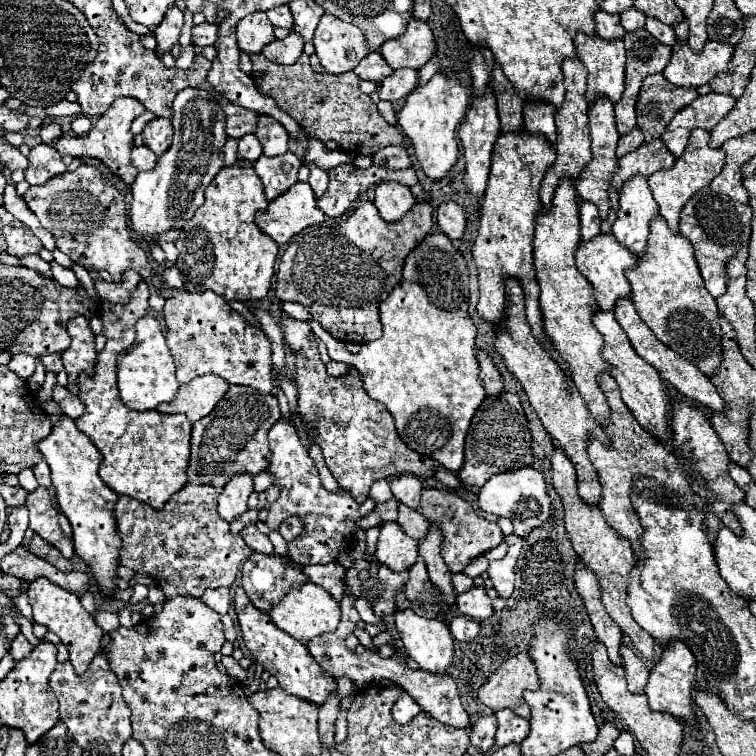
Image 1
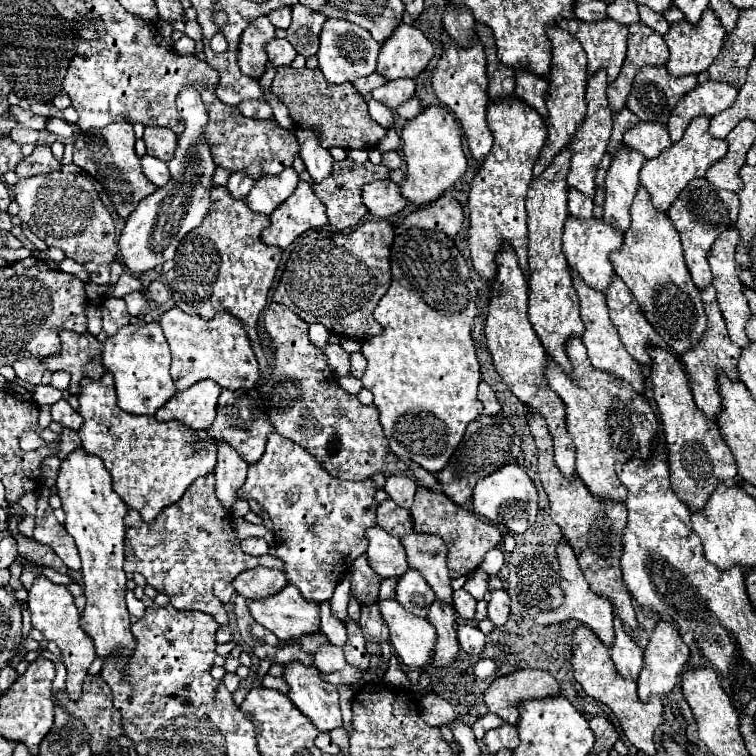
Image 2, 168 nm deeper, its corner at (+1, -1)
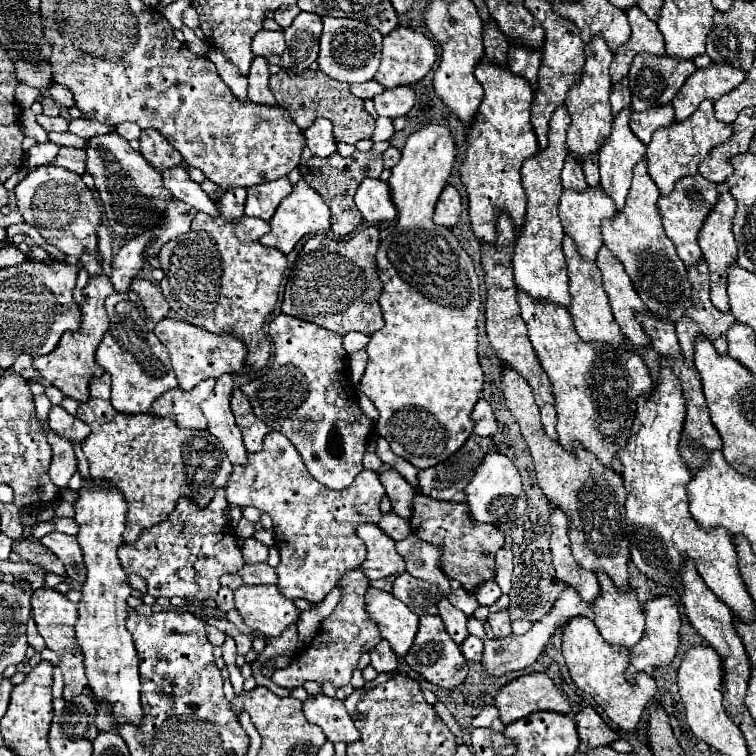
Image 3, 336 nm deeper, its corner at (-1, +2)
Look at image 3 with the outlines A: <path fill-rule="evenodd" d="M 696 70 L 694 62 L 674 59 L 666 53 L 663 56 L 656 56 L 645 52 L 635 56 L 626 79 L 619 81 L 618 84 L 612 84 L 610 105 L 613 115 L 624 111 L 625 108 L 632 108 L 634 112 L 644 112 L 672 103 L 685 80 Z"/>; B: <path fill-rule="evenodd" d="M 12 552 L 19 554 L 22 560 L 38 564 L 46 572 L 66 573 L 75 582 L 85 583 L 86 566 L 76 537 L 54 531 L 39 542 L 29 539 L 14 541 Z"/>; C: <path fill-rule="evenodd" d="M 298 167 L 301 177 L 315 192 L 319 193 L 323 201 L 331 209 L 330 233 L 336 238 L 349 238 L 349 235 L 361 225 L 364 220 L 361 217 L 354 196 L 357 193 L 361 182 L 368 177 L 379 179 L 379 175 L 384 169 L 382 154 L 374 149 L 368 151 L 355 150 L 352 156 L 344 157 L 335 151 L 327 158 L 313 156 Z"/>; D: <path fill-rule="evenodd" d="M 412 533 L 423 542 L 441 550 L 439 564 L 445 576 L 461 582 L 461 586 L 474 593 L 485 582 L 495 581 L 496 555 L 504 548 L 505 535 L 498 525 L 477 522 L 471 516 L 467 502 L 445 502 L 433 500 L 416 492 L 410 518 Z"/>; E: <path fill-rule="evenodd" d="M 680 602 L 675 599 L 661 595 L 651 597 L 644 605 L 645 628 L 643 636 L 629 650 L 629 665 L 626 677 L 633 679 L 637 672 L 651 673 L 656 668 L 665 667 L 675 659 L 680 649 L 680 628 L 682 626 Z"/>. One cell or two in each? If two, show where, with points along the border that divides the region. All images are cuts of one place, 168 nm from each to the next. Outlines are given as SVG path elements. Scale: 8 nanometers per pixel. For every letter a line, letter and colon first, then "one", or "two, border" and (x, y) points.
A: two, border (627, 78), (631, 98), (630, 107)
B: two, border (39, 542), (60, 559), (66, 572)
C: one
D: one
E: one

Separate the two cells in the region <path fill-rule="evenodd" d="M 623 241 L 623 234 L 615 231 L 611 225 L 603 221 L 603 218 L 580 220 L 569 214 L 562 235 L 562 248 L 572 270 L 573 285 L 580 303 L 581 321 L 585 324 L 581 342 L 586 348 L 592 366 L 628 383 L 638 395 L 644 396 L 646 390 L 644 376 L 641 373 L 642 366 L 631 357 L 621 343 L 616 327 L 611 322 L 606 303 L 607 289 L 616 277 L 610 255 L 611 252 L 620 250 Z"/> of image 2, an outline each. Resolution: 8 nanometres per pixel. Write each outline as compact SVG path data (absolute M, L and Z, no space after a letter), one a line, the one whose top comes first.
M575 217L567 218L562 235L562 248L569 268L583 279L586 285L592 289L606 294L613 278L616 277L613 265L610 260L611 252L620 250L624 241L622 233L618 233L603 221L603 218L580 220Z
M572 272L572 279L580 303L581 321L585 324L581 342L586 348L587 356L591 360L592 366L599 369L599 371L610 373L610 375L615 376L624 383L628 383L638 395L644 396L646 390L644 376L641 373L642 366L635 361L635 358L631 357L631 354L621 343L616 327L611 322L606 303L606 294L586 285L583 279L574 272Z

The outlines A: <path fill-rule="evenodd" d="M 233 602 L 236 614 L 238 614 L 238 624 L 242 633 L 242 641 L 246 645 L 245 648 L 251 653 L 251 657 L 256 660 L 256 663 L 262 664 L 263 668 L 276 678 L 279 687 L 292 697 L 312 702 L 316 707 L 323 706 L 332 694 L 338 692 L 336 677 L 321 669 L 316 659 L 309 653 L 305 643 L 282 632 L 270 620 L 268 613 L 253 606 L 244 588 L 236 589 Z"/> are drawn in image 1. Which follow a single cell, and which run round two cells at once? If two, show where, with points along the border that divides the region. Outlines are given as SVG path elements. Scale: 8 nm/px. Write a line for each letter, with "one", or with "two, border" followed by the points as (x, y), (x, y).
A: one

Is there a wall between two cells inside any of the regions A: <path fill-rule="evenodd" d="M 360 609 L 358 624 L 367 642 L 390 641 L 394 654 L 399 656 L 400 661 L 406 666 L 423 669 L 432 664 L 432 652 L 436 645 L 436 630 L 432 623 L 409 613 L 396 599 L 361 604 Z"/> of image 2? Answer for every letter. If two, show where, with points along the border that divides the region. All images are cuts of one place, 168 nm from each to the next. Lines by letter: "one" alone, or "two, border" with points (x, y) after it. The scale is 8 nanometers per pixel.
A: two, border (378, 602), (379, 613), (387, 625), (390, 640)

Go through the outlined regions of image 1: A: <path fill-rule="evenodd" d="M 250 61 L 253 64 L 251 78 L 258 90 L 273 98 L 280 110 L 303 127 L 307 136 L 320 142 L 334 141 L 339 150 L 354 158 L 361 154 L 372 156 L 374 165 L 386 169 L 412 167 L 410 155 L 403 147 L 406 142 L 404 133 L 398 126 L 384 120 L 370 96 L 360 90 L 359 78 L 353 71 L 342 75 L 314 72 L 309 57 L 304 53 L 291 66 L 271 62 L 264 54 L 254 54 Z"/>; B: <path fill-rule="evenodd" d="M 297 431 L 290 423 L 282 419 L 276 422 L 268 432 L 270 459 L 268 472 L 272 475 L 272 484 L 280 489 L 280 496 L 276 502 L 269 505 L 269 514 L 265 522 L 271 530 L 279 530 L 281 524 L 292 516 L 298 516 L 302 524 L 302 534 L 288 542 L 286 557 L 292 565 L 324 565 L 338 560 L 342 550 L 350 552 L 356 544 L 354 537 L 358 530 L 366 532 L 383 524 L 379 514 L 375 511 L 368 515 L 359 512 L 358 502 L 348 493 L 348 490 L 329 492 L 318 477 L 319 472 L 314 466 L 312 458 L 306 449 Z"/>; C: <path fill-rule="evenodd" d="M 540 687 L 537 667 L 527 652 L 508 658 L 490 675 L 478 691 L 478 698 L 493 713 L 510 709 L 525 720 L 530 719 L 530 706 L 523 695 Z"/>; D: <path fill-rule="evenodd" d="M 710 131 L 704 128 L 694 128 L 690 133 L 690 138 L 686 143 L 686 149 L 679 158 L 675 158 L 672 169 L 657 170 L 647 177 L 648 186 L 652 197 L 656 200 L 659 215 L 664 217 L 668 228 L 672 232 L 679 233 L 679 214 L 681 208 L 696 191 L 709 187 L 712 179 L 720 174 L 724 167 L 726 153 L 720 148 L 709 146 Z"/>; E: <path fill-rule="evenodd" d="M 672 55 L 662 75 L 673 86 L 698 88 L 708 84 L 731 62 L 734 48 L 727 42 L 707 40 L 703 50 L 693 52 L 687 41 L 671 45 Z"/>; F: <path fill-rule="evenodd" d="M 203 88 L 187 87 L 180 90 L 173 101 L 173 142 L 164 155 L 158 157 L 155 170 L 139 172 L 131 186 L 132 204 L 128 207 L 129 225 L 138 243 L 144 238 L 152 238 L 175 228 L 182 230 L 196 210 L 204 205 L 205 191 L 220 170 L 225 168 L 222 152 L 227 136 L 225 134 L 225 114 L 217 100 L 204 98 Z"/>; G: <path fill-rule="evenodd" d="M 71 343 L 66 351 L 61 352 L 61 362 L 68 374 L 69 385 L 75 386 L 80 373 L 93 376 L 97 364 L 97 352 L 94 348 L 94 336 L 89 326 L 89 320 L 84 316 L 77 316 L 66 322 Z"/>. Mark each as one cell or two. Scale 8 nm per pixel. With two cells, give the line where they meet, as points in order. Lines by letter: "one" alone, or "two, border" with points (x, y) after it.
A: two, border (402, 145), (386, 145), (373, 157)
B: one
C: one
D: one
E: one
F: one
G: one

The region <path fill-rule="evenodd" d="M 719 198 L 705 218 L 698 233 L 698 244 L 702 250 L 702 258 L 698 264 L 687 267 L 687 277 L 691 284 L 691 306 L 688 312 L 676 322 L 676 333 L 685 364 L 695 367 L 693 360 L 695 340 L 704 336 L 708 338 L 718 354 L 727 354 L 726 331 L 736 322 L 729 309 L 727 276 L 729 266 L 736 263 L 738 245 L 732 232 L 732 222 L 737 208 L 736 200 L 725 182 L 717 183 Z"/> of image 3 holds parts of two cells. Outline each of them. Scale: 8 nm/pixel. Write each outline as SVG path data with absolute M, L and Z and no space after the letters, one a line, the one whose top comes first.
M725 182L717 183L717 190L720 192L719 198L715 206L713 206L712 211L709 212L707 218L705 218L703 225L701 225L697 240L702 250L702 257L705 258L709 268L711 303L713 303L718 310L721 310L721 312L727 313L730 311L727 293L727 276L729 266L736 263L738 257L738 245L732 232L732 222L735 217L737 204Z
M704 257L698 260L698 264L687 267L687 273L692 289L691 306L688 308L688 312L676 322L676 333L685 364L688 364L689 367L695 367L693 360L695 340L698 340L698 337L704 336L704 338L708 338L708 340L711 341L711 344L713 344L718 354L727 354L726 331L736 320L733 314L731 314L731 311L727 313L721 312L721 310L718 310L718 308L711 303L709 268Z

